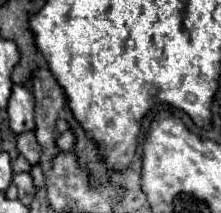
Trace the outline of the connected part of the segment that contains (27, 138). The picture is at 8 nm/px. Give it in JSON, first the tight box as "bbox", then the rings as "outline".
{"bbox":[17,133,41,165],"outline":[[[23,133],[17,137],[17,149],[19,153],[31,163],[37,165],[39,157],[41,157],[41,145],[35,139],[35,133]]]}

